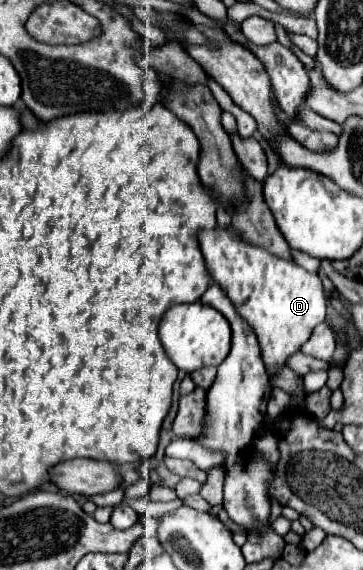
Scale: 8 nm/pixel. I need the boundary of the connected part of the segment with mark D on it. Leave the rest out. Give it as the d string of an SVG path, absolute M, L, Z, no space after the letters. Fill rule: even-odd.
M203 230L199 232L199 242L207 274L225 290L235 312L253 328L265 368L271 374L277 374L279 368L301 350L301 344L309 340L313 328L325 322L327 300L321 278L299 268L295 262L241 242L231 230Z

